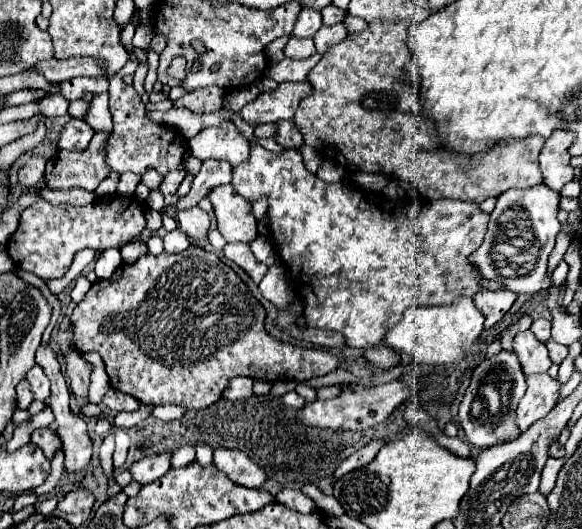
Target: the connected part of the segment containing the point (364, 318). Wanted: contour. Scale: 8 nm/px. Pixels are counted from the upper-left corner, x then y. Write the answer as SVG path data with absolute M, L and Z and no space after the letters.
M251 143L249 163L233 169L233 187L249 201L257 201L261 195L269 197L267 215L271 219L275 245L307 303L307 325L341 333L347 347L367 349L379 345L389 327L397 325L405 309L411 305L445 305L455 297L471 297L483 289L479 285L481 275L477 275L467 261L467 257L481 245L489 221L489 215L485 215L475 203L441 199L411 207L353 187L347 181L327 185L305 169L297 149L277 155L255 143Z

